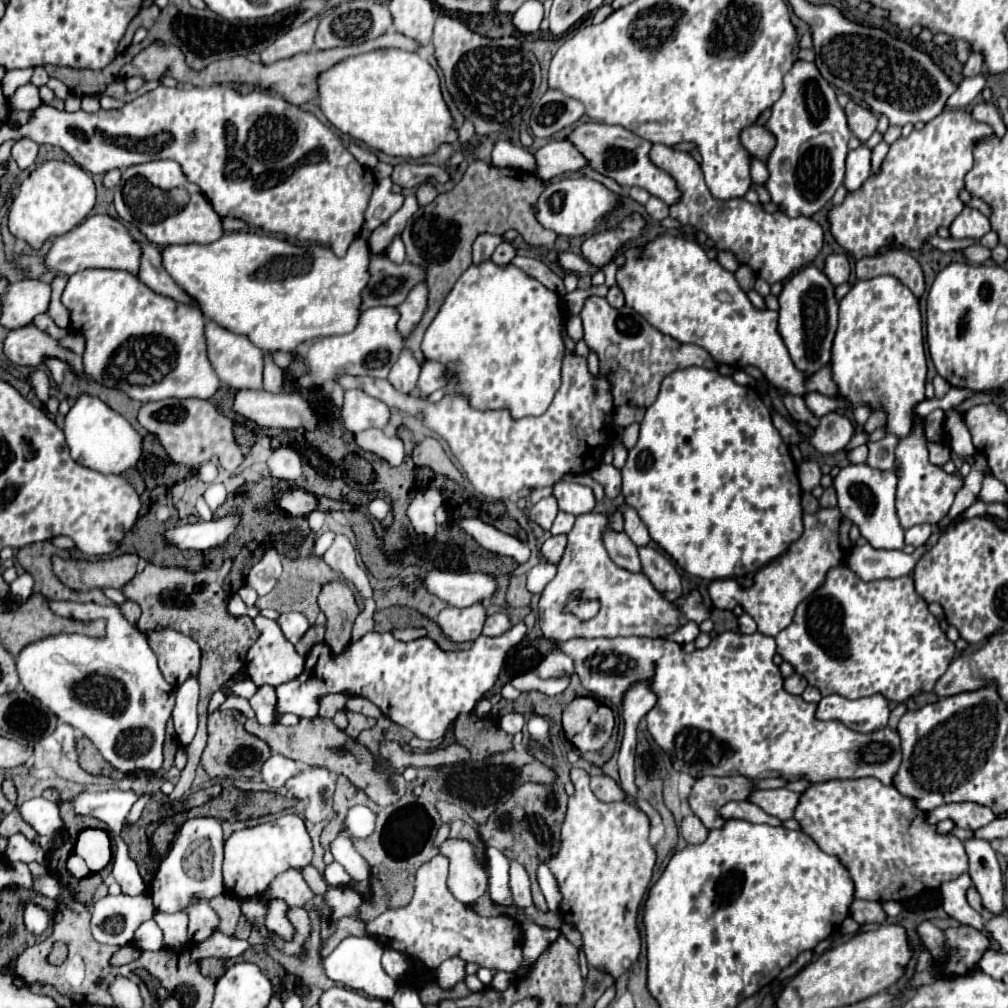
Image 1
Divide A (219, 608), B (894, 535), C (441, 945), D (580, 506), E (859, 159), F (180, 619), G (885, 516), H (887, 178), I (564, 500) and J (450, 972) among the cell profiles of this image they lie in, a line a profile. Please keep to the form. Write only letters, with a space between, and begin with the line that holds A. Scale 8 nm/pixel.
A F
B G
C
D I
E
H
J

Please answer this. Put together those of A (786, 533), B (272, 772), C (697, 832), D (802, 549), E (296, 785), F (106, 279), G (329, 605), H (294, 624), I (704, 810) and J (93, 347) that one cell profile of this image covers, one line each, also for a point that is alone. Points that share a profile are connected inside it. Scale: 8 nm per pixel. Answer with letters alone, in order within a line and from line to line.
A
B
C
D
E
F J
G
H
I

